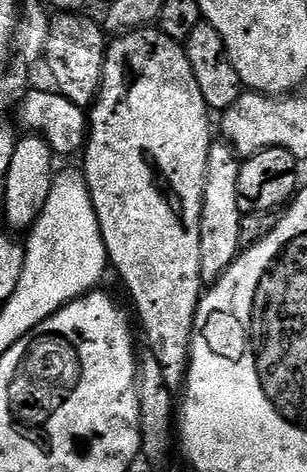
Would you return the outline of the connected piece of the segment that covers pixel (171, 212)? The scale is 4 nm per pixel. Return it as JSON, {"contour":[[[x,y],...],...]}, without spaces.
{"contour":[[[147,26],[136,28],[133,32],[123,32],[115,35],[109,41],[102,75],[102,89],[88,112],[90,134],[84,149],[86,168],[84,175],[90,187],[92,206],[96,210],[96,218],[100,222],[100,234],[104,238],[106,258],[111,269],[118,271],[120,279],[126,283],[130,296],[134,299],[134,308],[138,311],[138,320],[146,331],[146,340],[150,343],[149,355],[160,362],[160,370],[164,378],[168,378],[170,391],[178,394],[185,389],[186,371],[190,368],[190,343],[194,337],[194,319],[198,304],[204,295],[202,271],[200,270],[200,222],[204,206],[204,182],[208,170],[208,152],[212,143],[210,136],[210,116],[212,109],[204,102],[204,94],[200,94],[200,86],[196,83],[196,74],[192,74],[192,62],[188,62],[186,49],[181,43],[157,27]]]}

